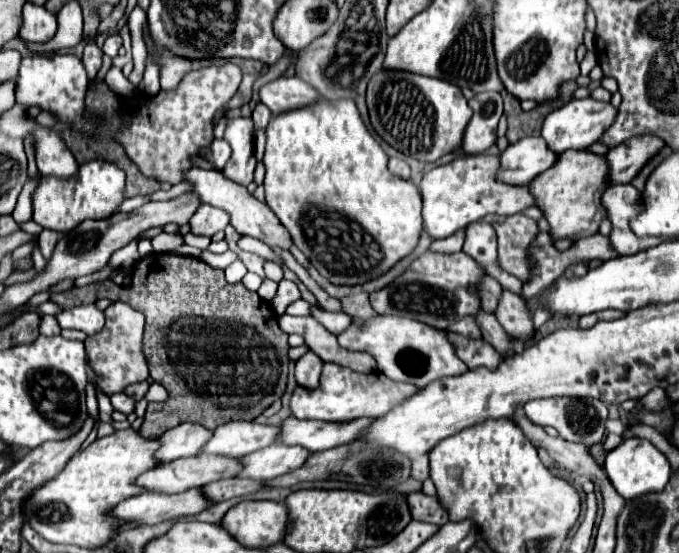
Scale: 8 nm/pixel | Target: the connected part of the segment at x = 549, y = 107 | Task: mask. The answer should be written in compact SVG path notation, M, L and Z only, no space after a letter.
M501 92L503 102L505 102L505 114L509 120L509 130L507 130L507 138L511 144L515 144L517 140L525 138L525 136L533 136L533 134L541 134L541 124L543 118L555 110L555 104L539 104L535 106L531 112L523 112L519 102L509 94L509 92Z

